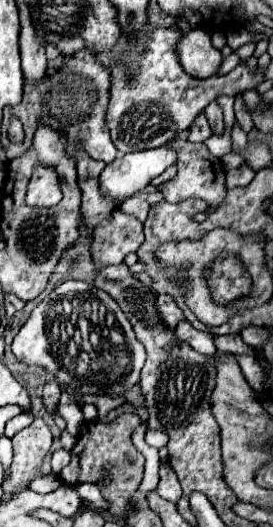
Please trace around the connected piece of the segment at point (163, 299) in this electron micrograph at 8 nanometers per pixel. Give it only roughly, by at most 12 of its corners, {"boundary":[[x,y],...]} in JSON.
{"boundary":[[172,296],[156,298],[158,314],[168,328],[174,328],[182,318],[182,310]]}

